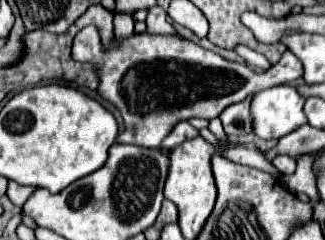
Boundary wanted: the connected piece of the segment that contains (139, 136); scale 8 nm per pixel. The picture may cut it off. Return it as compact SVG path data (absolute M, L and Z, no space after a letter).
M94 25L84 27L74 37L72 59L94 63L100 79L98 93L114 103L124 119L126 129L118 135L118 141L140 147L160 147L164 137L180 121L190 117L218 117L228 105L244 101L262 89L294 83L302 77L302 67L290 51L286 51L268 71L258 73L248 65L228 61L180 35L154 35L148 31L132 33L126 39L114 37L110 47L104 49L98 27Z

